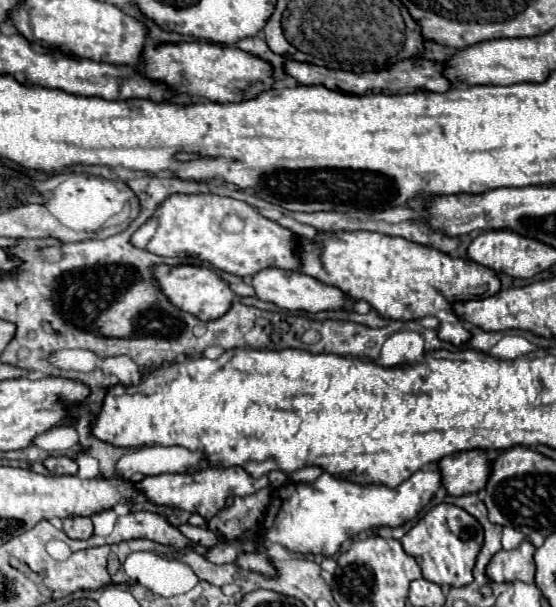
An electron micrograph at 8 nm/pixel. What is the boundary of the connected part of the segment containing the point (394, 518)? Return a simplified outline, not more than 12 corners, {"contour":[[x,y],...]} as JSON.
{"contour":[[437,468],[397,488],[323,472],[275,490],[245,570],[273,576],[271,544],[335,556],[349,536],[413,520]]}

